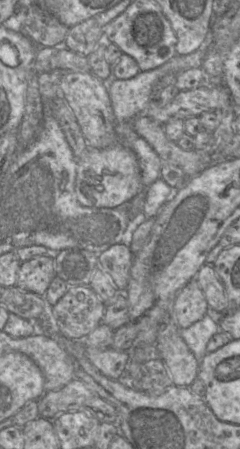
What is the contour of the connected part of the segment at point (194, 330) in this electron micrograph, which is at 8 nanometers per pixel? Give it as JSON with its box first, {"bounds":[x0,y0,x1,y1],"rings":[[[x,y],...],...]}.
{"bounds":[179,311,220,362],"rings":[[[209,311],[201,320],[179,330],[181,337],[199,362],[207,354],[206,346],[211,337],[220,331],[220,316],[215,316]]]}

